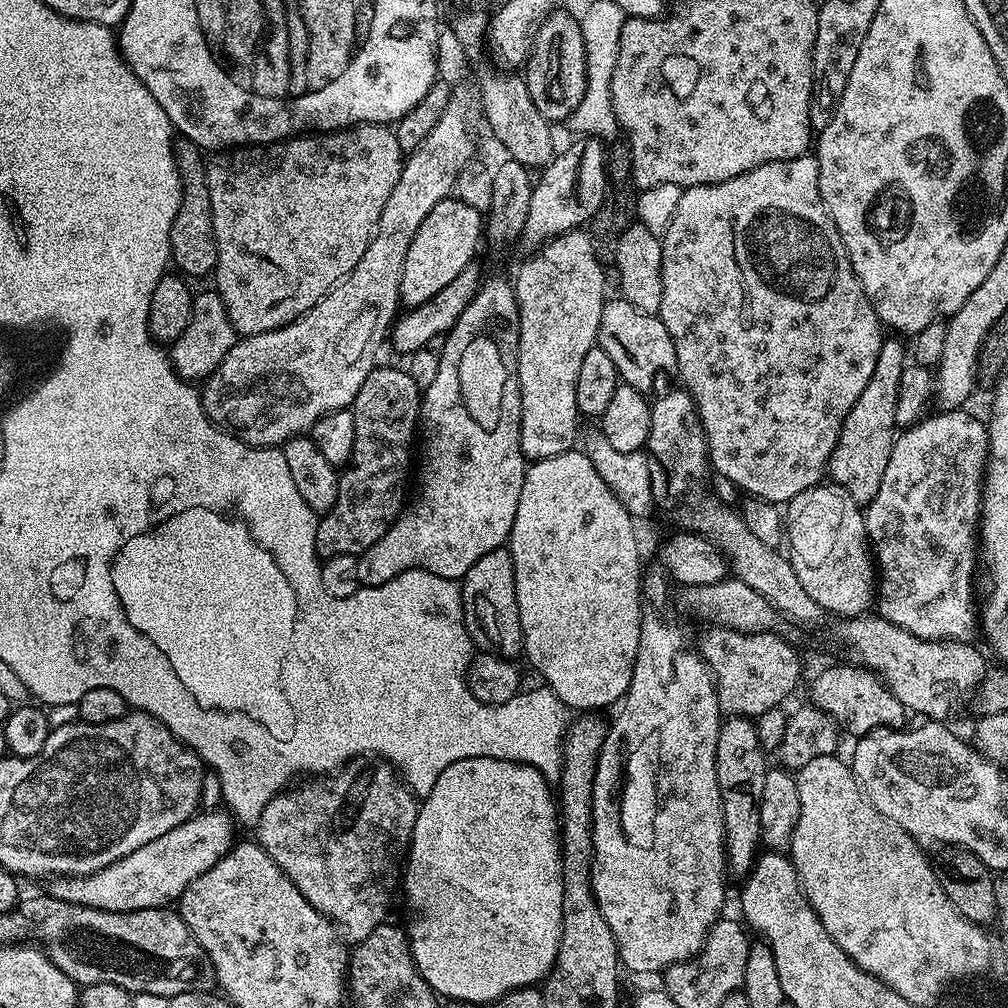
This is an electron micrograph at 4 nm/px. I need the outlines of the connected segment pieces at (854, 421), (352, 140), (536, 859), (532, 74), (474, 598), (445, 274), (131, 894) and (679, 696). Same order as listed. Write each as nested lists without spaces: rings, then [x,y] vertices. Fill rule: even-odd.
[[[885,338],[881,342],[874,374],[870,374],[870,382],[866,382],[866,390],[862,390],[858,402],[854,402],[850,414],[846,414],[840,437],[828,459],[827,475],[831,483],[844,487],[861,506],[867,506],[874,494],[878,494],[878,486],[882,486],[882,474],[886,474],[886,462],[890,462],[894,433],[898,428],[896,403],[902,370],[906,366],[906,344],[900,341],[903,339],[894,339],[898,340]]]
[[[356,124],[353,128],[341,128],[335,132],[301,134],[286,140],[277,140],[274,144],[254,144],[220,150],[207,157],[204,177],[210,190],[210,210],[216,239],[214,291],[222,298],[237,337],[266,334],[294,322],[298,317],[305,316],[331,288],[347,278],[350,270],[358,266],[358,258],[366,254],[366,246],[370,246],[372,236],[376,233],[378,218],[382,218],[382,206],[386,206],[386,198],[390,198],[394,182],[398,182],[398,174],[405,159],[405,153],[398,146],[395,131],[387,124]]]
[[[462,758],[462,762],[450,762],[434,790],[423,797],[419,805],[412,842],[406,853],[406,863],[402,868],[402,892],[408,895],[408,908],[412,917],[406,923],[408,942],[412,946],[412,957],[422,974],[422,978],[431,987],[437,997],[457,1000],[460,1004],[484,1004],[491,1006],[495,1000],[501,1000],[507,992],[517,988],[531,988],[539,985],[554,966],[558,946],[562,938],[562,858],[560,857],[560,822],[558,804],[549,781],[544,779],[536,768],[528,764],[514,764],[498,758]]]
[[[565,10],[549,12],[543,22],[536,25],[536,33],[532,35],[532,48],[528,51],[522,75],[528,83],[530,98],[534,98],[534,106],[538,106],[538,114],[542,114],[550,122],[567,121],[574,114],[578,102],[582,102],[582,94],[588,81],[586,46],[582,42],[579,20]]]
[[[507,547],[482,554],[460,584],[460,597],[464,607],[466,630],[477,649],[487,650],[505,658],[516,658],[524,650],[524,631],[518,614],[518,598],[514,582],[514,562]]]
[[[449,198],[438,202],[422,226],[418,226],[418,234],[414,234],[414,242],[410,242],[410,250],[406,250],[406,266],[402,266],[402,282],[400,283],[400,304],[405,309],[417,308],[422,302],[434,298],[438,290],[454,282],[462,270],[477,259],[476,247],[482,244],[482,214],[474,206],[462,202],[458,198]]]
[[[227,811],[204,812],[192,816],[182,826],[174,826],[162,838],[138,846],[134,854],[126,854],[118,862],[89,876],[57,876],[51,881],[50,895],[55,900],[81,904],[87,908],[105,908],[111,912],[133,912],[147,908],[163,908],[179,901],[180,895],[218,858],[231,850],[234,821]]]
[[[645,615],[640,622],[638,654],[632,667],[632,677],[628,692],[619,705],[620,713],[608,724],[608,733],[598,758],[594,774],[594,794],[592,795],[592,841],[594,842],[594,867],[592,869],[592,889],[606,918],[606,926],[614,934],[616,954],[621,965],[632,972],[663,973],[664,969],[674,966],[683,960],[691,960],[700,953],[708,931],[721,919],[724,908],[724,876],[726,877],[726,853],[724,851],[724,811],[722,794],[718,786],[716,755],[718,754],[718,734],[722,723],[722,713],[714,674],[708,664],[694,650],[694,636],[680,624],[667,620],[664,616]]]

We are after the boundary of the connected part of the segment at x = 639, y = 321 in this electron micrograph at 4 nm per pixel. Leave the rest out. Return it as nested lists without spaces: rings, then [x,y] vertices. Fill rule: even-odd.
[[[605,299],[602,306],[602,318],[596,335],[598,346],[606,350],[623,383],[645,394],[651,393],[656,387],[656,381],[668,374],[664,372],[676,372],[676,355],[670,330],[666,330],[659,315],[651,316],[638,310],[629,300],[615,299]]]

